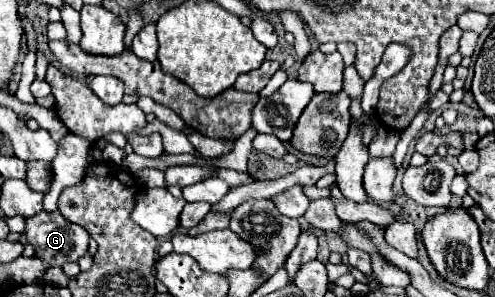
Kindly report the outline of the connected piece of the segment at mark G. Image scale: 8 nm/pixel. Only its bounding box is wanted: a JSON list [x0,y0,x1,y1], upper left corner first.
[25,211,89,267]

